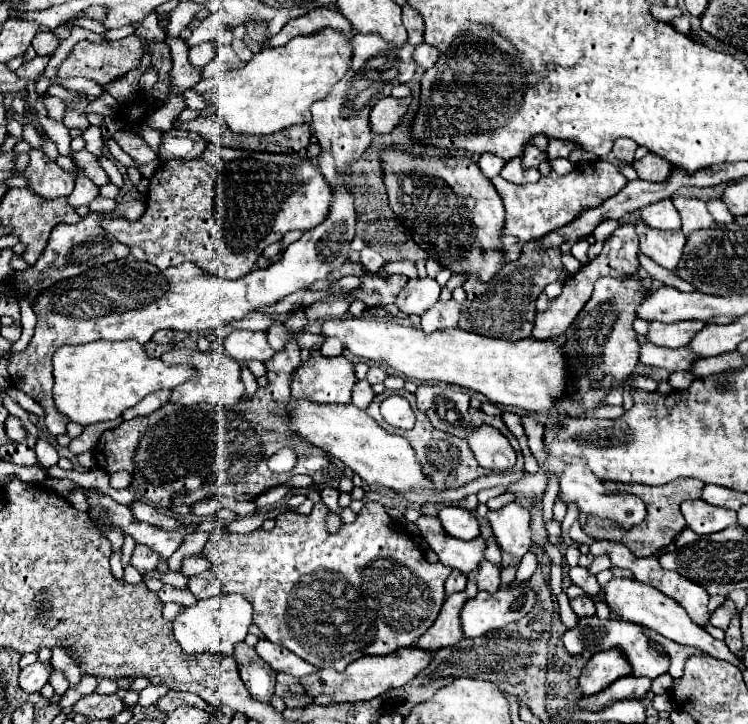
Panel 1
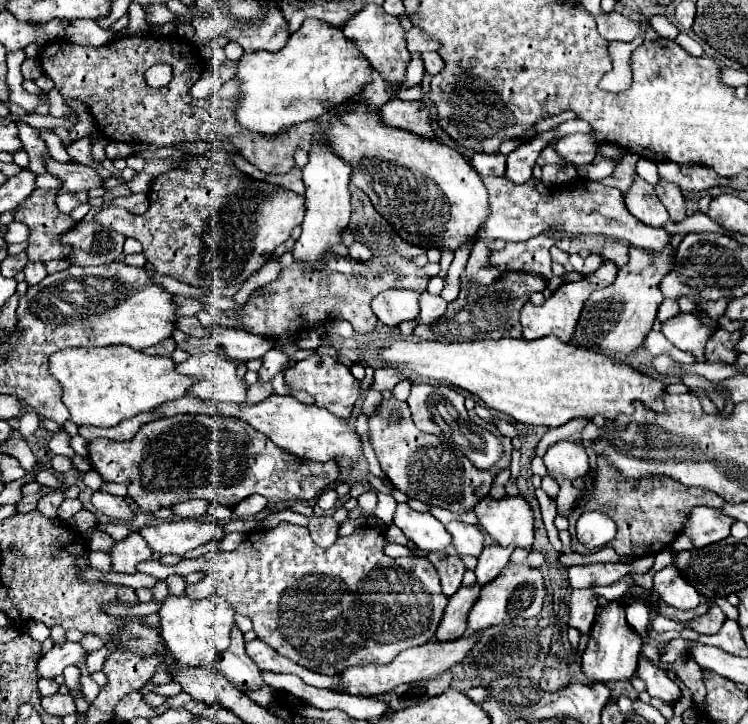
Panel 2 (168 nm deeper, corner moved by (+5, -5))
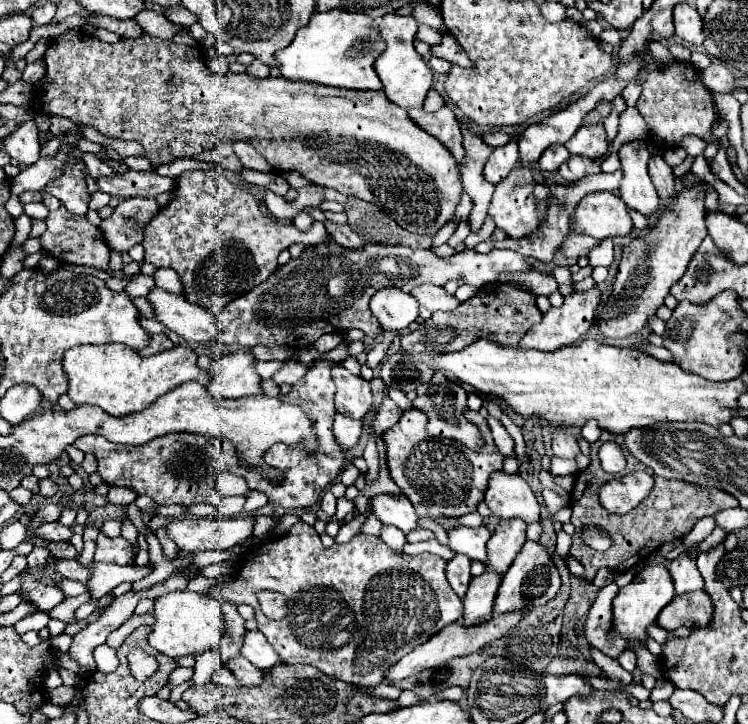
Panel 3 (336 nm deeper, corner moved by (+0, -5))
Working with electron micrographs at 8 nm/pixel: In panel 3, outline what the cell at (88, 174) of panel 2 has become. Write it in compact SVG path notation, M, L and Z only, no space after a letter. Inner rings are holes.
M125 172L125 174L113 174L109 178L97 178L97 188L101 192L107 192L111 196L121 198L157 198L163 192L169 192L173 188L173 180L159 176L157 172Z

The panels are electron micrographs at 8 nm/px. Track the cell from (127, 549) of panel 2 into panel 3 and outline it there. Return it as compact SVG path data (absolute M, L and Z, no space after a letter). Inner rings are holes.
M99 534L97 550L95 550L95 562L127 566L127 564L135 562L135 552L133 552L133 546L123 536L109 538L105 534Z

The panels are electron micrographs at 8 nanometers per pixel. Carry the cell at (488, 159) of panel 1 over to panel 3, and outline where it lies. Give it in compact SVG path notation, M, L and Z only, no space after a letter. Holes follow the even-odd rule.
M509 142L501 148L495 148L493 154L489 156L487 164L485 164L485 170L483 170L483 176L497 184L501 178L505 178L505 174L509 174L515 164L517 164L517 158L519 158L519 152L517 152L517 142Z

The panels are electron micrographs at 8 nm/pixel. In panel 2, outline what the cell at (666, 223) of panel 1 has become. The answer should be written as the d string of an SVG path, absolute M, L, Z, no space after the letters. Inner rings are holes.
M636 176L628 192L624 192L624 202L628 212L648 226L660 228L670 220L668 212L664 210L658 196L654 194L654 186L650 186L640 176Z

